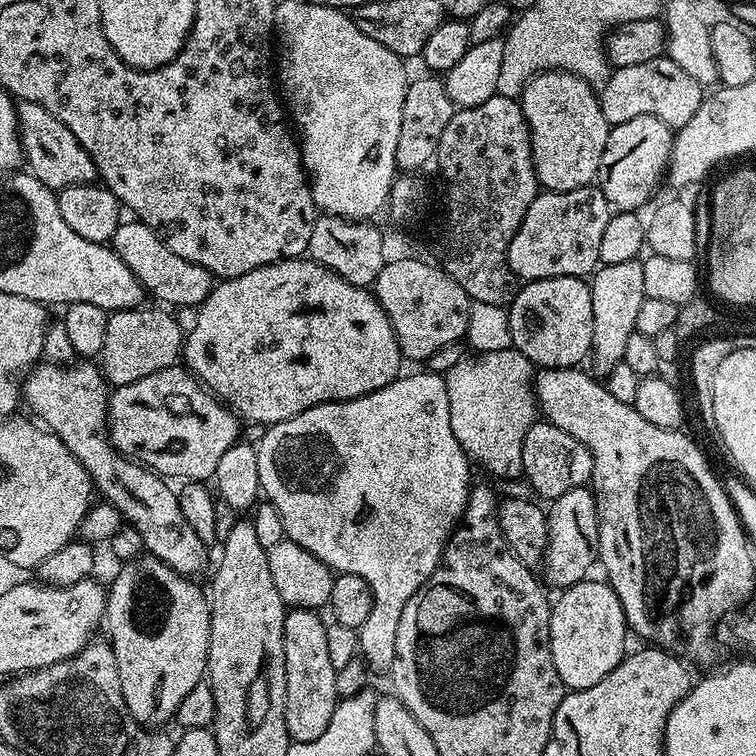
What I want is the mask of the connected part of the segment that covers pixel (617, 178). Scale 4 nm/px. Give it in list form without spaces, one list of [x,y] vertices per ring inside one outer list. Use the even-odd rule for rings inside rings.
[[[643,116],[642,118],[630,118],[630,122],[622,122],[609,127],[606,138],[606,150],[602,150],[602,162],[598,162],[596,180],[602,190],[602,194],[608,199],[609,204],[616,210],[640,210],[643,204],[656,192],[656,187],[666,176],[668,159],[672,153],[673,129],[666,126],[653,116]]]

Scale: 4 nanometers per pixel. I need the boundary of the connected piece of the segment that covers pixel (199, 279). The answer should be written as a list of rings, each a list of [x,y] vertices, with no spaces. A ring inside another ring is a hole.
[[[135,218],[129,221],[129,224],[128,221],[121,222],[118,230],[114,230],[110,247],[118,254],[118,258],[122,258],[122,262],[126,262],[126,266],[130,266],[134,278],[138,278],[145,293],[164,306],[177,304],[180,308],[195,309],[203,304],[214,287],[212,273],[194,262],[186,262],[186,258],[178,258],[178,254],[174,254],[170,246],[164,244],[160,233],[153,228],[147,228]]]

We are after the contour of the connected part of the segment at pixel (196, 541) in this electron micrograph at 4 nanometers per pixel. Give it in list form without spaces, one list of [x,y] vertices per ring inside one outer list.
[[[40,362],[22,381],[22,400],[32,407],[31,415],[47,431],[53,432],[78,462],[82,462],[95,491],[99,495],[101,492],[104,495],[101,497],[115,506],[121,517],[138,530],[145,549],[180,576],[199,577],[199,572],[208,572],[210,568],[209,545],[204,544],[202,538],[194,534],[190,522],[186,522],[177,489],[172,489],[172,484],[159,473],[128,459],[109,440],[109,395],[108,381],[92,362],[73,362],[67,366]]]

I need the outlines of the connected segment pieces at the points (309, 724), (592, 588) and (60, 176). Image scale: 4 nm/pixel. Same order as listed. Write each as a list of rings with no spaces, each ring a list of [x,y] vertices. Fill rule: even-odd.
[[[292,608],[285,618],[285,724],[292,742],[314,742],[330,726],[330,718],[338,703],[335,688],[337,670],[330,662],[326,650],[326,620],[320,617],[319,611],[311,608]]]
[[[585,578],[577,584],[572,584],[559,593],[560,596],[551,601],[552,613],[550,614],[550,650],[554,658],[554,670],[558,670],[558,678],[562,678],[565,689],[589,688],[594,682],[602,682],[610,670],[620,665],[626,655],[624,643],[630,637],[628,620],[624,617],[622,602],[618,594],[614,594],[612,585],[603,579],[592,580]]]
[[[21,100],[16,104],[16,121],[20,124],[23,163],[38,182],[47,188],[59,190],[75,184],[91,184],[97,179],[90,154],[80,145],[78,138],[74,138],[74,134],[70,134],[70,130],[66,130],[66,126],[62,126],[54,114],[50,114],[50,110],[38,102]]]

